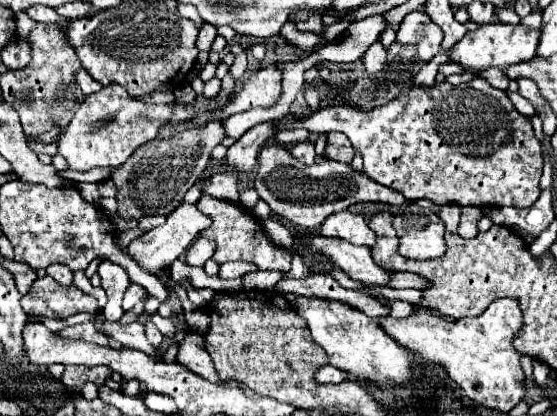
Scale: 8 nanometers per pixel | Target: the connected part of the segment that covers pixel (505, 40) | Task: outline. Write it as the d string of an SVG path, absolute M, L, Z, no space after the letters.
M483 24L475 30L469 30L459 42L457 46L453 46L453 50L449 50L449 58L451 62L455 62L457 66L465 68L465 70L487 70L487 68L501 68L505 70L511 64L519 64L519 62L527 62L535 56L535 48L539 42L539 30L527 28L523 24L519 26L509 26L509 24Z

